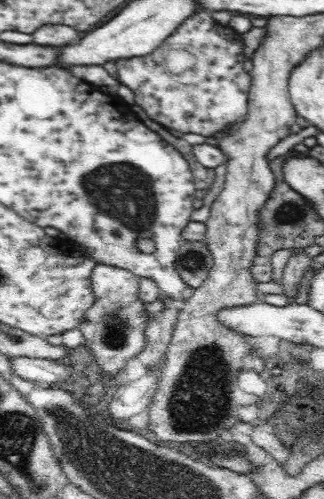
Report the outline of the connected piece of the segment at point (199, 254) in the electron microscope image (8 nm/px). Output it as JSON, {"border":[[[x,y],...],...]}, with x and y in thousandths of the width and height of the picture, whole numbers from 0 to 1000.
{"border":[[[630,485],[565,487],[540,523],[543,543],[580,575],[611,577],[639,559],[660,519]]]}

